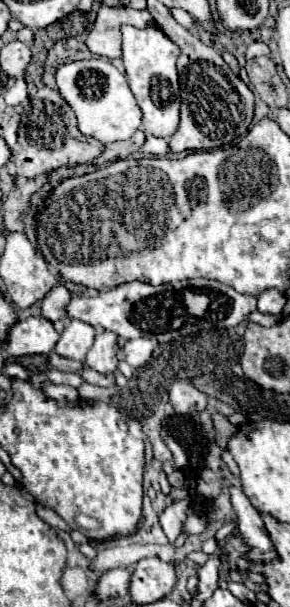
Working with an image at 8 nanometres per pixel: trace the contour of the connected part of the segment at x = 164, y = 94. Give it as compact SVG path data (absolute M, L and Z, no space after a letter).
M123 27L123 61L129 77L129 87L143 111L143 129L155 137L169 139L179 127L179 81L175 61L179 47L157 27L147 29Z

